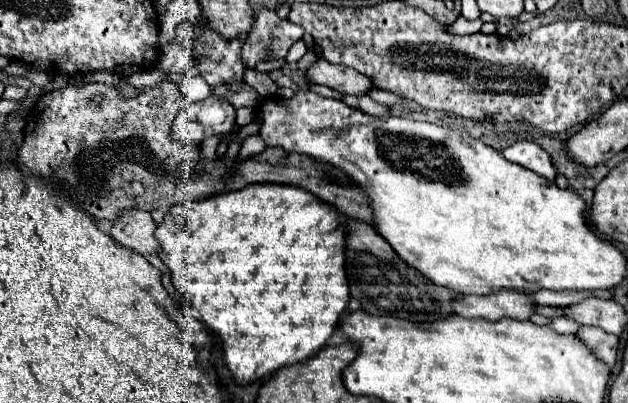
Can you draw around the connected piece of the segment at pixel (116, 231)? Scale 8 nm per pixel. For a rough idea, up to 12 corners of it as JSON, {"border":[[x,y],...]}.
{"border":[[143,209],[123,213],[111,237],[121,247],[159,255],[155,223]]}

